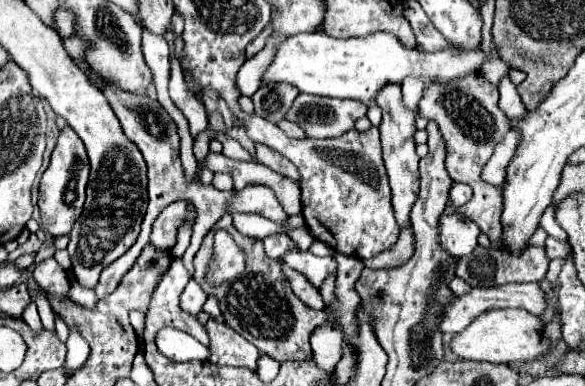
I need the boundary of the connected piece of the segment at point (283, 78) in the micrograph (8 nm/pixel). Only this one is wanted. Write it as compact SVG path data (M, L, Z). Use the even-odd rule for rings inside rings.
M305 32L289 36L285 42L277 44L275 58L265 70L261 84L287 82L299 88L299 92L331 96L331 98L353 98L363 100L369 106L367 118L373 126L381 124L381 108L375 104L375 94L383 84L401 82L405 76L423 76L427 84L433 80L461 78L469 72L477 72L487 60L487 54L465 52L457 46L443 52L421 52L419 48L407 50L401 42L387 32L375 32L367 38L331 38L319 32ZM457 50L457 52L455 52Z

